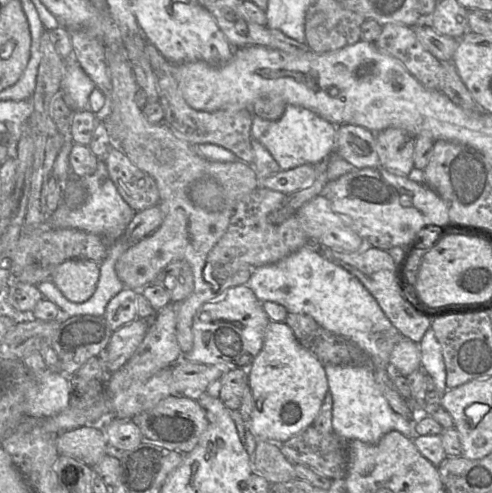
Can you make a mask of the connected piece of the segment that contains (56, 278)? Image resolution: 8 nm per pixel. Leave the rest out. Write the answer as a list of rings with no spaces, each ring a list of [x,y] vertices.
[[[74,259],[55,267],[50,279],[69,301],[83,303],[94,294],[99,275],[100,264]]]

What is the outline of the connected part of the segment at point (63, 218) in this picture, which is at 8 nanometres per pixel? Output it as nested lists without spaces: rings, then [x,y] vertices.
[[[99,158],[97,169],[92,175],[80,177],[80,180],[87,191],[85,202],[73,209],[61,202],[57,210],[48,217],[46,228],[83,230],[101,236],[108,243],[113,243],[122,237],[136,212],[130,208],[119,194],[109,177],[103,158]]]

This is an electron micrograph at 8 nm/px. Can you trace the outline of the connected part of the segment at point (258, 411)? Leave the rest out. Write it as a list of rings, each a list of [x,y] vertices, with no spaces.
[[[269,322],[263,346],[247,373],[253,408],[245,431],[248,429],[258,440],[281,444],[312,426],[329,391],[325,366],[299,344],[285,322]]]

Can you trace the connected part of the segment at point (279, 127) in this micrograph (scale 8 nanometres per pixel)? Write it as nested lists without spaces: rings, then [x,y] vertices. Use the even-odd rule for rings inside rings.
[[[287,105],[283,116],[277,121],[253,116],[251,137],[270,152],[281,170],[304,164],[316,165],[334,153],[336,148],[336,126],[312,111],[294,105]]]

